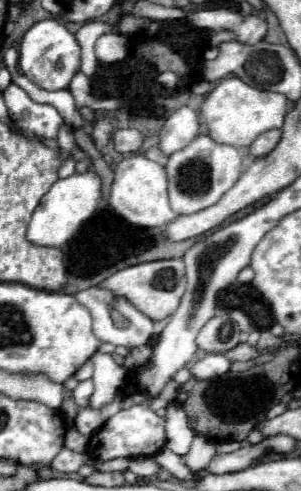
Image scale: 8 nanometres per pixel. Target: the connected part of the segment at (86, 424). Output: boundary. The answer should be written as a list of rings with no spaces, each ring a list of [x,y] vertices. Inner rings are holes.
[[[123,401],[121,403],[109,403],[105,409],[89,409],[89,407],[85,407],[85,409],[79,409],[79,413],[77,413],[77,417],[75,417],[75,427],[77,427],[77,431],[81,433],[81,435],[85,435],[85,437],[91,437],[97,429],[101,429],[101,425],[111,417],[111,415],[115,415],[117,411],[121,411],[123,409]]]

